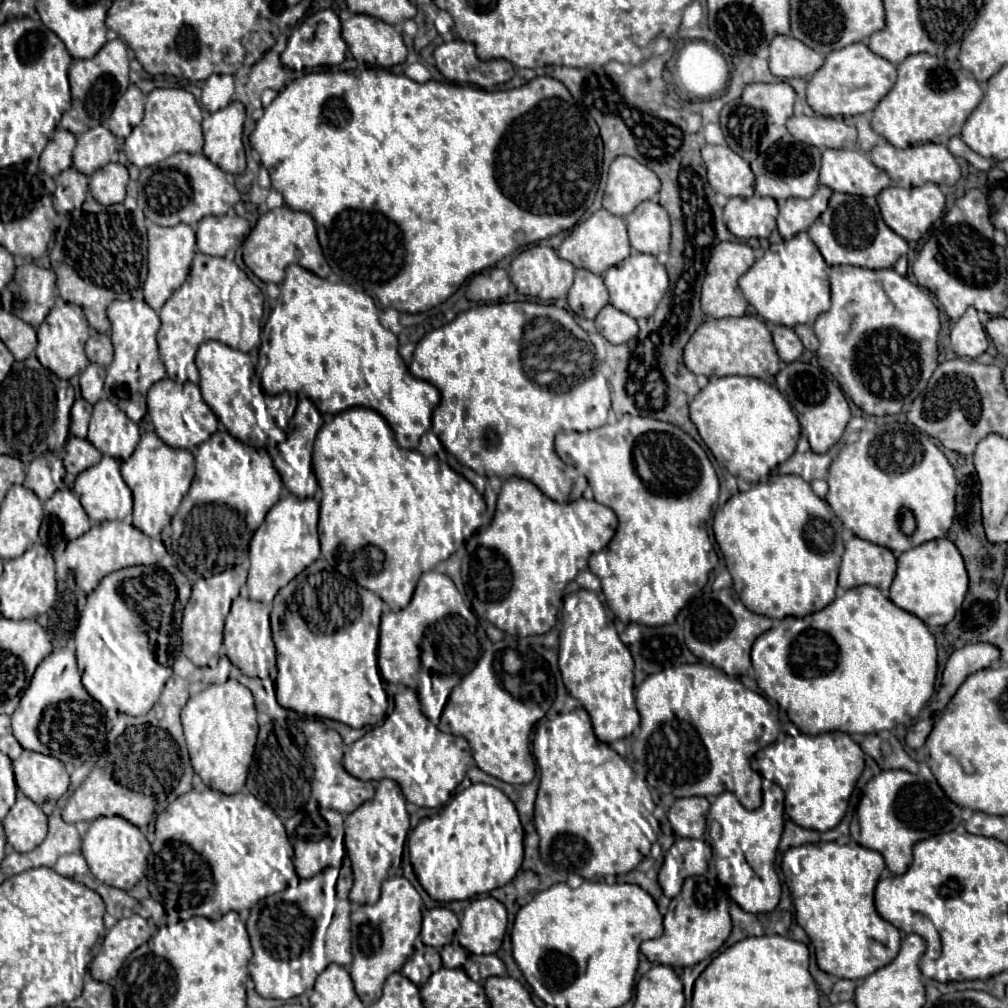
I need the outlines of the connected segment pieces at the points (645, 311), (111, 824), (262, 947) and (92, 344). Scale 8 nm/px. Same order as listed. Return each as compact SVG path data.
M635 252L629 258L625 258L621 264L611 266L605 272L605 286L607 286L609 298L611 298L609 302L615 308L619 308L621 312L629 314L631 318L649 318L649 316L653 316L659 300L667 292L669 278L667 278L665 266L659 264L655 256Z
M103 816L89 824L89 830L83 838L81 854L87 860L87 866L91 874L109 886L131 890L143 876L147 868L147 856L151 852L151 846L147 838L141 834L139 828L135 828L131 822L123 820L121 816Z
M345 864L340 870L329 867L317 875L317 880L300 880L296 887L261 900L247 918L253 946L249 974L263 998L289 1000L311 990L315 978L329 964L351 964L348 895L353 885L352 870Z
M93 332L91 338L85 344L85 354L89 358L89 362L101 364L101 366L109 366L113 360L113 346L107 334L97 334Z

